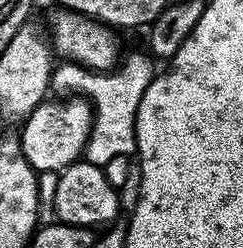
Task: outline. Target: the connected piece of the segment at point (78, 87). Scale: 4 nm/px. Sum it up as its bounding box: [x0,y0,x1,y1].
[49,51,155,167]

